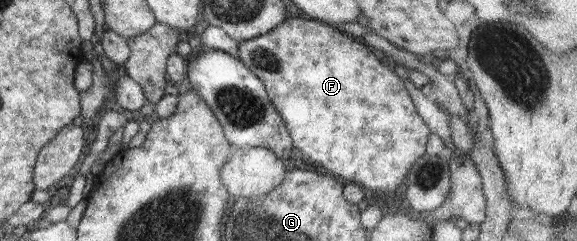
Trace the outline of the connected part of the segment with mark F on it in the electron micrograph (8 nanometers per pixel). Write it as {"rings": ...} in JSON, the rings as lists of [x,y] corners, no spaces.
{"rings":[[[285,18],[284,21],[276,25],[276,28],[273,28],[270,32],[237,43],[237,53],[237,60],[242,61],[242,64],[246,65],[246,68],[250,69],[250,72],[258,77],[258,80],[264,85],[266,94],[274,110],[281,117],[289,137],[292,138],[291,144],[294,144],[294,148],[298,148],[312,162],[318,162],[317,167],[320,171],[334,176],[339,180],[340,178],[346,178],[346,180],[342,181],[355,183],[362,186],[364,190],[372,190],[372,192],[382,191],[392,196],[394,190],[404,180],[404,177],[407,176],[414,160],[425,154],[425,144],[426,140],[428,140],[430,129],[421,120],[412,104],[411,98],[408,96],[408,91],[404,89],[404,81],[402,81],[400,71],[392,72],[384,67],[366,45],[360,42],[359,39],[355,39],[352,35],[345,34],[338,27],[328,24],[324,26],[324,23],[318,24],[313,19],[298,20],[298,18],[294,18],[292,20],[291,18]]]}

